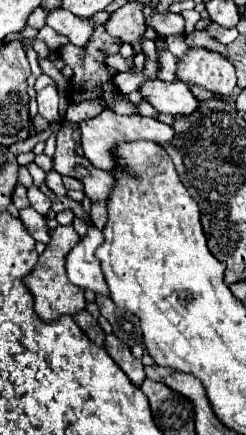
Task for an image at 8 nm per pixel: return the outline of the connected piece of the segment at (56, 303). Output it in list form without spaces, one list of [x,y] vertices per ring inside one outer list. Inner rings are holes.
[[[71,225],[67,227],[57,227],[51,231],[51,243],[47,245],[45,253],[39,257],[39,263],[35,265],[35,269],[23,279],[23,283],[27,285],[27,289],[31,291],[33,299],[35,299],[35,311],[37,315],[45,321],[45,323],[53,323],[57,321],[61,315],[75,315],[79,311],[85,309],[85,295],[83,289],[75,287],[69,283],[67,275],[65,275],[65,259],[69,255],[69,251],[79,243],[79,235],[75,233],[75,229]]]

